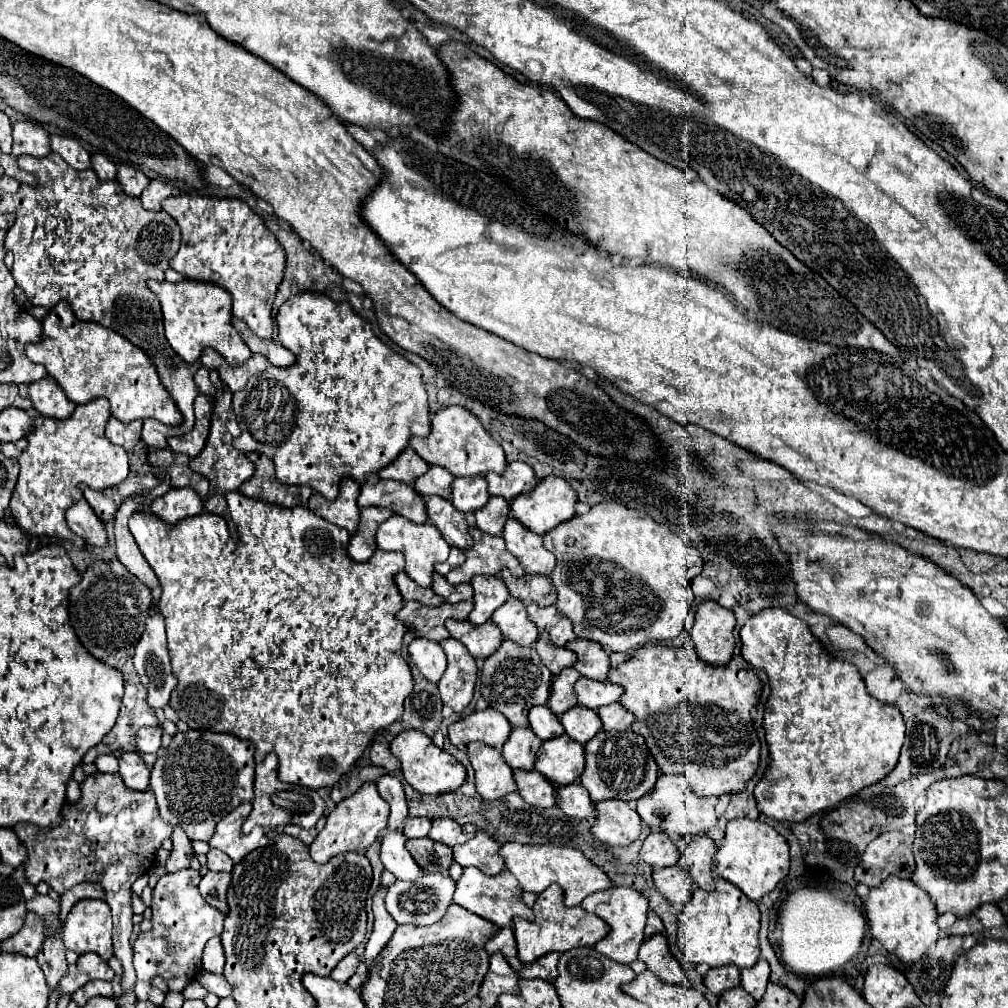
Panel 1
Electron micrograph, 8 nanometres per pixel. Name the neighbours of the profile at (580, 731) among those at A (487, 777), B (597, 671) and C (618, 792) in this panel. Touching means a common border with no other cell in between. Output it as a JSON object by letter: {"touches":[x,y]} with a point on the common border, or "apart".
{"A":"apart","B":"apart","C":{"touches":[593,736]}}

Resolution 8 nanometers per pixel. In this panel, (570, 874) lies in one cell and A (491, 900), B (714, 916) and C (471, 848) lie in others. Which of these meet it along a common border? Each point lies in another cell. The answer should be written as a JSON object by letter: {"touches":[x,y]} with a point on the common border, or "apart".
{"A":{"touches":[515,877]},"B":"apart","C":{"touches":[501,856]}}

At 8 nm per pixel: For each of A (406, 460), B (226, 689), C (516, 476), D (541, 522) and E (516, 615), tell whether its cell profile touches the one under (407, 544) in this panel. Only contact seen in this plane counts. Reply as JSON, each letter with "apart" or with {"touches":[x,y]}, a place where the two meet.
{"A":"apart","B":{"touches":[397,551]},"C":"apart","D":"apart","E":"apart"}

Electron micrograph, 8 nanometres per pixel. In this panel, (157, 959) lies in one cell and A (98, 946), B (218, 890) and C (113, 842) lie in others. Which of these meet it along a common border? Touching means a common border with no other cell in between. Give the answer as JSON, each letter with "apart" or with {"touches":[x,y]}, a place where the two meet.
{"A":"apart","B":{"touches":[206,901]},"C":{"touches":[133,967]}}

